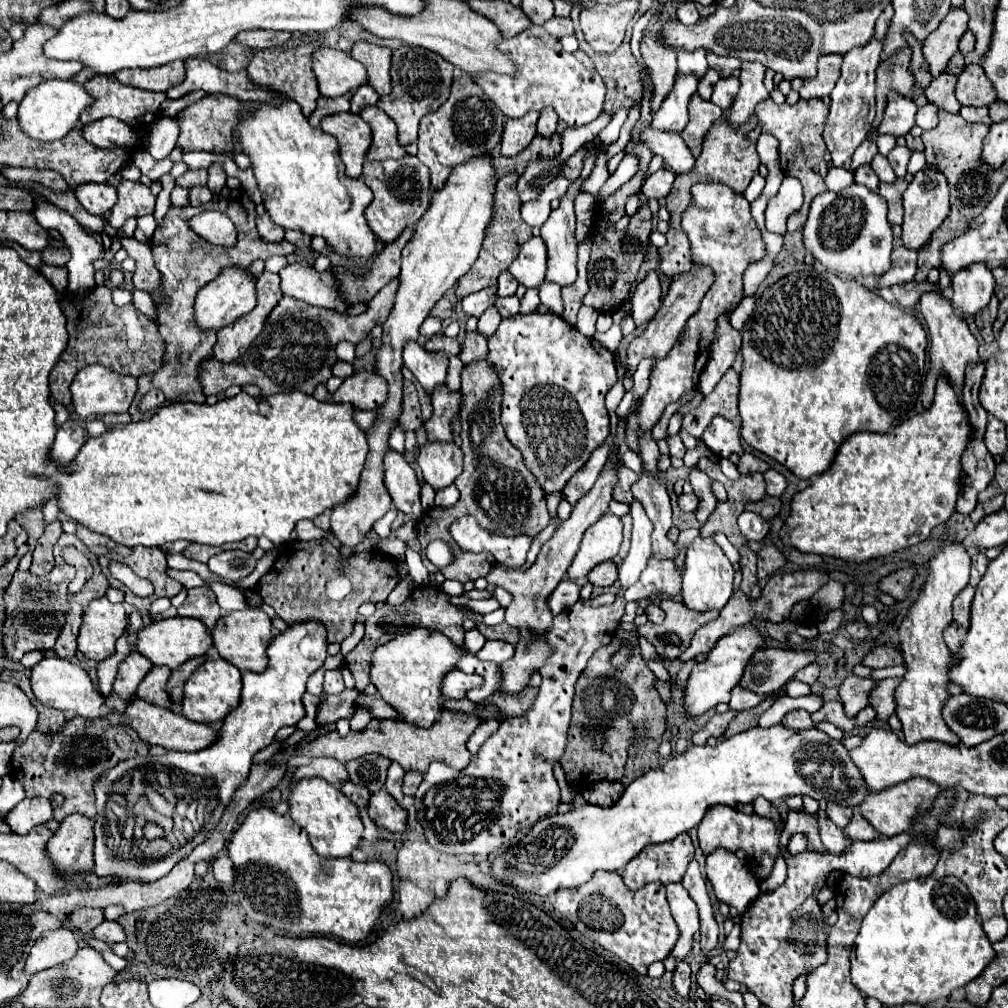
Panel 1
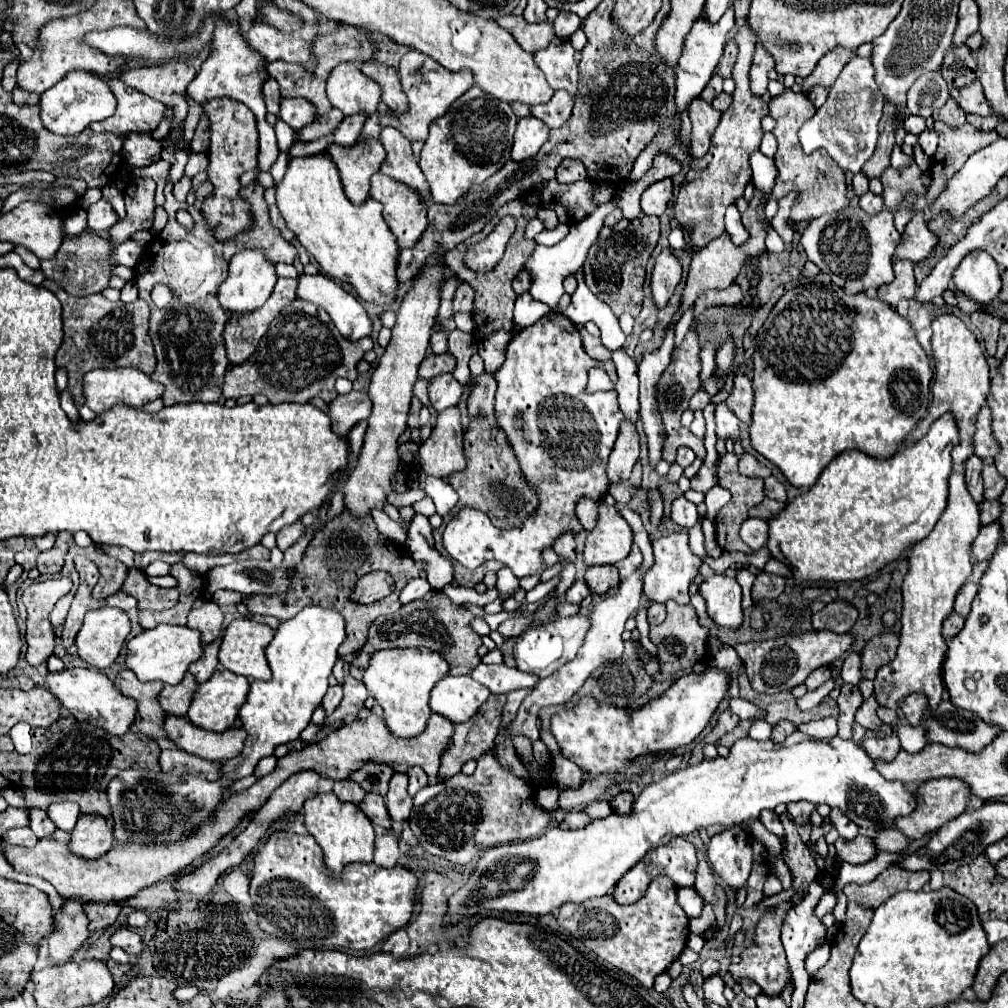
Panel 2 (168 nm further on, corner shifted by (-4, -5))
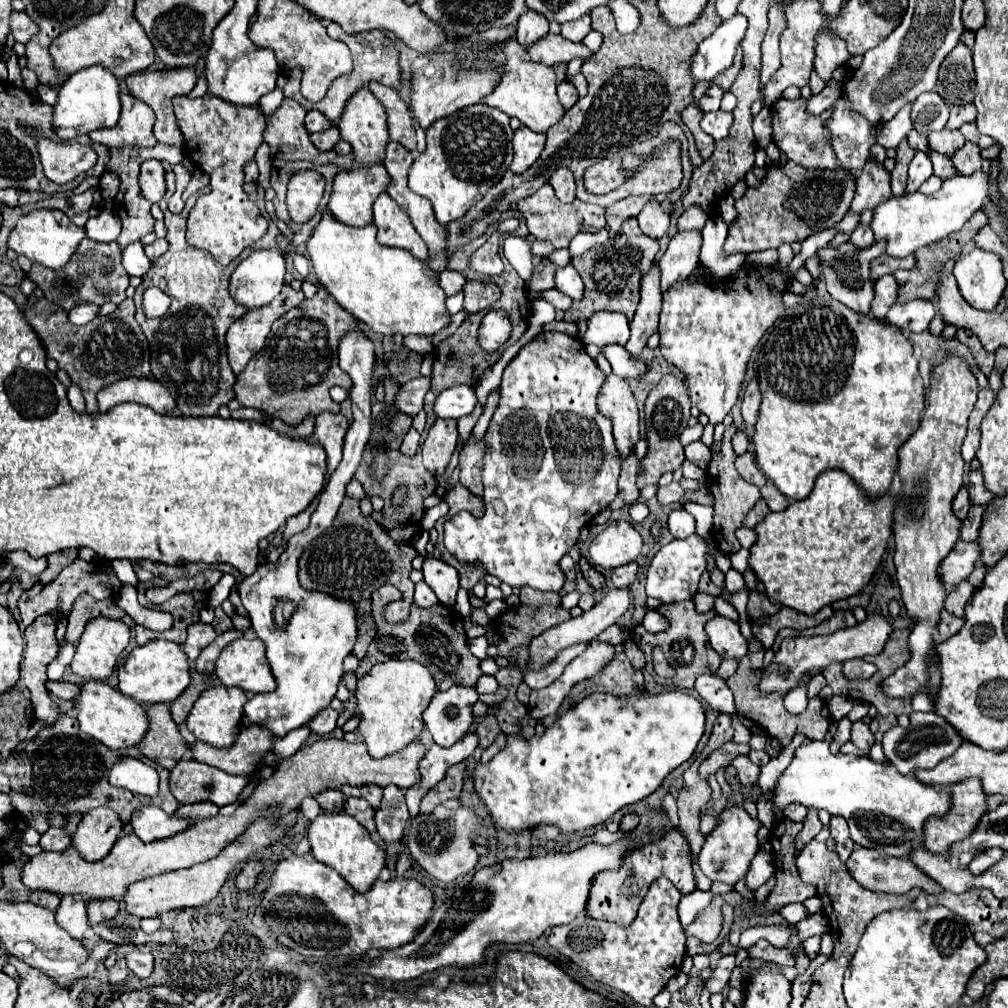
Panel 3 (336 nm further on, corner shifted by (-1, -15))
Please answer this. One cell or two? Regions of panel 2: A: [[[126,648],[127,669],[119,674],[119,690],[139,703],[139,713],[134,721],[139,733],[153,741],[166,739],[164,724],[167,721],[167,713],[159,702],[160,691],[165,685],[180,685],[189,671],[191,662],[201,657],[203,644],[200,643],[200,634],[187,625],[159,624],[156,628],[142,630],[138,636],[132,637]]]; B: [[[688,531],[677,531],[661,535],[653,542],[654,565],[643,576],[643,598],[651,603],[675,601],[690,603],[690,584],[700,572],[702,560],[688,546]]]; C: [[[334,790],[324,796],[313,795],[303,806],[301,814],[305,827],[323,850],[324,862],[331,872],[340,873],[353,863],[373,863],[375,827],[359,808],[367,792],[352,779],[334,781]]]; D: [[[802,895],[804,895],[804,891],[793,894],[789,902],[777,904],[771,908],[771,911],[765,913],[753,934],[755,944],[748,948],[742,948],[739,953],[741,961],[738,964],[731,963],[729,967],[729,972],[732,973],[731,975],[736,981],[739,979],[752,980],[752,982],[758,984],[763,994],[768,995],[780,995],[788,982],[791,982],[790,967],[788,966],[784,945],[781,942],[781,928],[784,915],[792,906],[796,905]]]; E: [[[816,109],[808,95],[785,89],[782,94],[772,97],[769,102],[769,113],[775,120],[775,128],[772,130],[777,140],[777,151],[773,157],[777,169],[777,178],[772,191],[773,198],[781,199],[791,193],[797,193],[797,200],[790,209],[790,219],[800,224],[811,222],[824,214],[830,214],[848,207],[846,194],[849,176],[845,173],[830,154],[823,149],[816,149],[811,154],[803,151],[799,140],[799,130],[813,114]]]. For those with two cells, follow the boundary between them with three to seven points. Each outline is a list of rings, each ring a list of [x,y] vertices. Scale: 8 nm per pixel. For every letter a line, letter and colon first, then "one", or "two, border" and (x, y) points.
A: two, border (127, 669), (141, 681), (160, 680), (165, 684)
B: one
C: two, border (332, 791), (341, 801), (351, 801), (358, 805)
D: one
E: one

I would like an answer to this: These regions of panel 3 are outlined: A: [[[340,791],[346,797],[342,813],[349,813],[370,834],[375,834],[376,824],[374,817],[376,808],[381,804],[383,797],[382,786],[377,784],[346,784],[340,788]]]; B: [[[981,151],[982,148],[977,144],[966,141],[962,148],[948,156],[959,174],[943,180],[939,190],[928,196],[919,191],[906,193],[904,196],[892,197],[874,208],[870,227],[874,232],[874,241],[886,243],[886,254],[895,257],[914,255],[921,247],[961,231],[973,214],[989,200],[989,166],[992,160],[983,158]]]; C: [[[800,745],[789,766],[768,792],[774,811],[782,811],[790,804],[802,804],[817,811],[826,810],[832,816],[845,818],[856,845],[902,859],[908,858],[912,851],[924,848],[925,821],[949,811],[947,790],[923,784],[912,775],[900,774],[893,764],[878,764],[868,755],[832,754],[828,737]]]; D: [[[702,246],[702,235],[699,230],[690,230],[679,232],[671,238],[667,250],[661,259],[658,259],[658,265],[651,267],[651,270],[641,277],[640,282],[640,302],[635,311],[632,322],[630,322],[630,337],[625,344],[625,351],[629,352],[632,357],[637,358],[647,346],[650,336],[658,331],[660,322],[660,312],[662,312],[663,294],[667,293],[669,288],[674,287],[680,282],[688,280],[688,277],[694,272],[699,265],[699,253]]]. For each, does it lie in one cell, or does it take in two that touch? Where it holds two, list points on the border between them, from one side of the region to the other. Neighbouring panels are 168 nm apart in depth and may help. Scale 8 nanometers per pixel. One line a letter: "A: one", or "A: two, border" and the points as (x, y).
A: two, border (346, 797), (358, 796), (364, 798), (375, 809)
B: two, border (988, 170), (979, 168), (971, 172), (959, 173)
C: one
D: two, border (658, 265), (659, 286), (663, 293)

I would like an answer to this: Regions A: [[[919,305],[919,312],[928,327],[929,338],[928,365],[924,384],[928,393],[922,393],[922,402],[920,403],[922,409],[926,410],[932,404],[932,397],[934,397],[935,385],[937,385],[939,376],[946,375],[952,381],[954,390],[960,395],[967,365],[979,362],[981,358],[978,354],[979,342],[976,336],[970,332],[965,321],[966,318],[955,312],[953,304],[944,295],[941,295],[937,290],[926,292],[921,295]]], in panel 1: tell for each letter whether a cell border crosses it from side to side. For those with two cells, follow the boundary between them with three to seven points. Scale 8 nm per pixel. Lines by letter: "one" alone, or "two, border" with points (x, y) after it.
A: one

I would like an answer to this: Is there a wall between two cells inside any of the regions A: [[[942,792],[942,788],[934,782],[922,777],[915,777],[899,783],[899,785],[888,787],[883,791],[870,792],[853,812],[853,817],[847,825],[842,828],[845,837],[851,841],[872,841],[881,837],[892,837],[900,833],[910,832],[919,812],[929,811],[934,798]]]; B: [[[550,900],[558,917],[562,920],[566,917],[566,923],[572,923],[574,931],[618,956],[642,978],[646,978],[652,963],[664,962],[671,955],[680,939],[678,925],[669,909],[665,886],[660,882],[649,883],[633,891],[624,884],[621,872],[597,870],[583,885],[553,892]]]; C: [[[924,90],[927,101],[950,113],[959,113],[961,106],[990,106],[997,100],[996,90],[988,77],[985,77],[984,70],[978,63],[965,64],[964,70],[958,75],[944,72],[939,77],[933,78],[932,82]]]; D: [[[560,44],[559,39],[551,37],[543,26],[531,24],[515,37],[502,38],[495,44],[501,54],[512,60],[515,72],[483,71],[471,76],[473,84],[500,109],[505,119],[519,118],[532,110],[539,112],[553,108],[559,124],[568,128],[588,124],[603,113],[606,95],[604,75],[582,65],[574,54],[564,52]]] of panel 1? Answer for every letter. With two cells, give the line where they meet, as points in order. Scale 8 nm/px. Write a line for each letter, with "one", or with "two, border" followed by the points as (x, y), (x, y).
A: two, border (858, 809), (863, 818), (881, 836)
B: one
C: two, border (958, 75), (954, 93), (960, 106)
D: one

